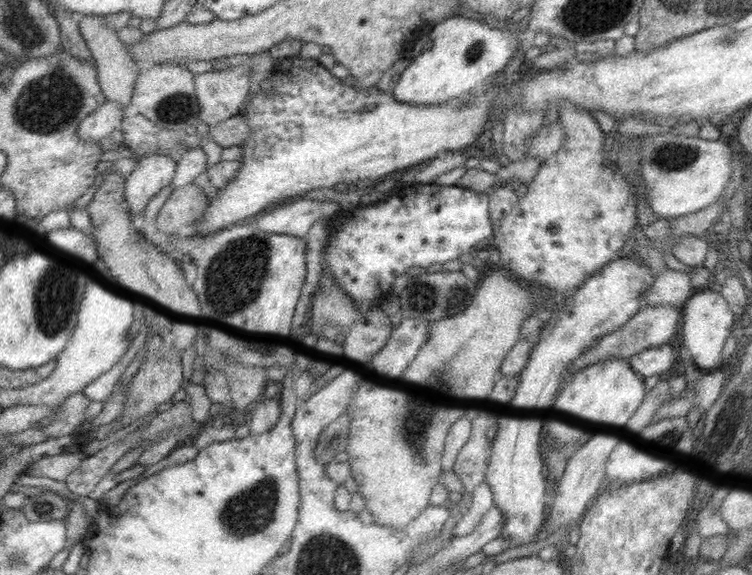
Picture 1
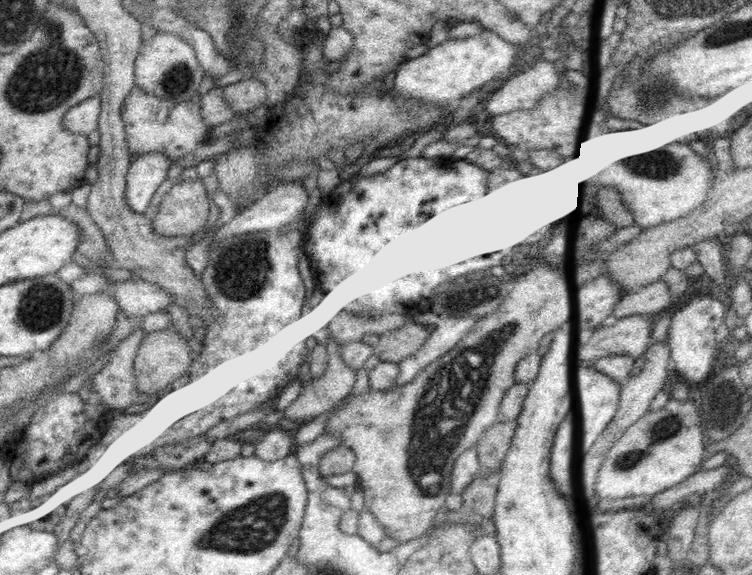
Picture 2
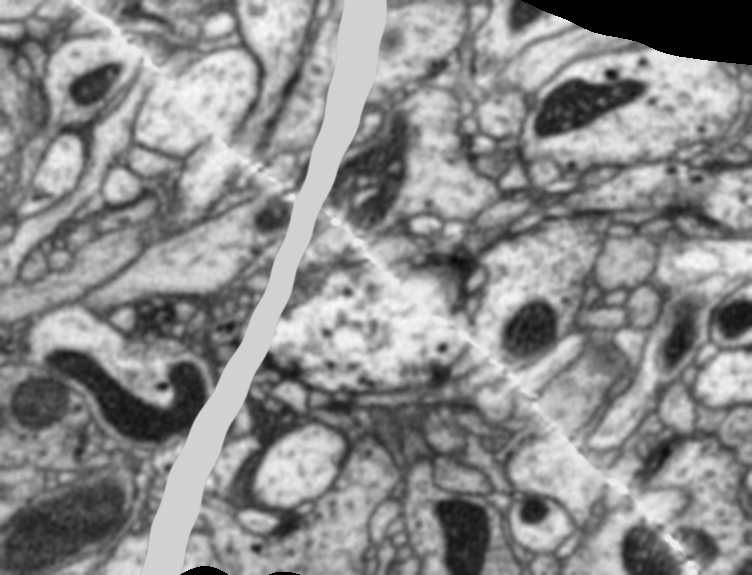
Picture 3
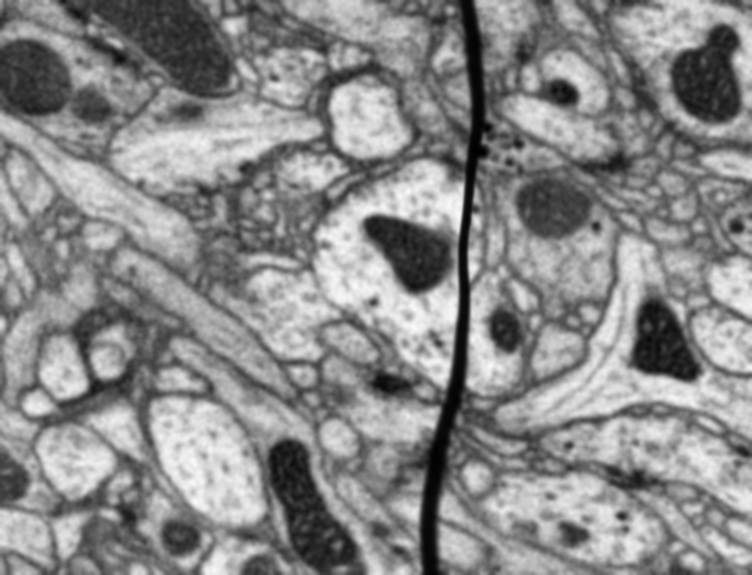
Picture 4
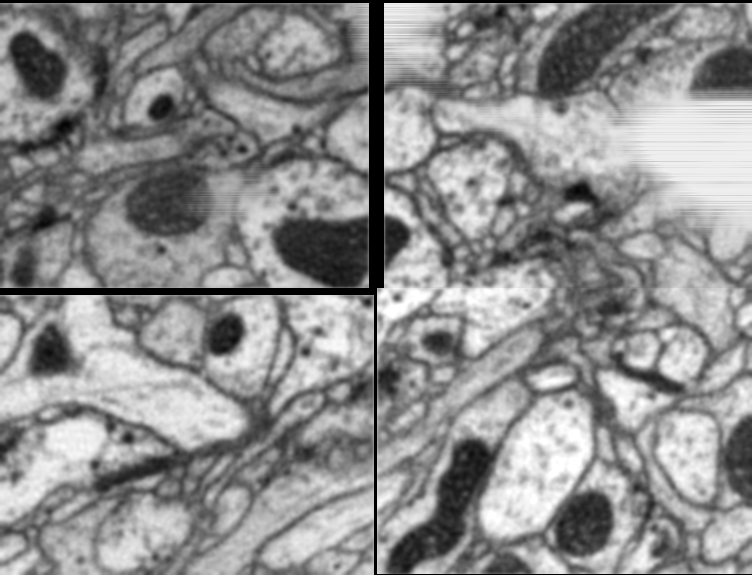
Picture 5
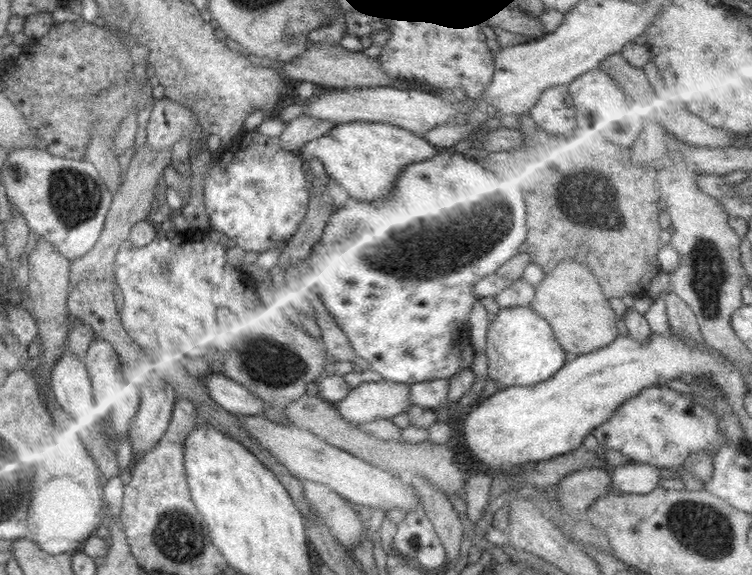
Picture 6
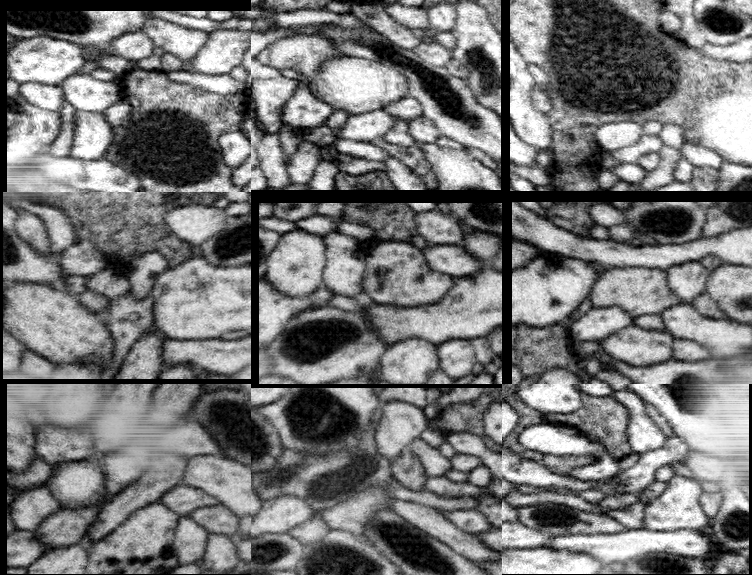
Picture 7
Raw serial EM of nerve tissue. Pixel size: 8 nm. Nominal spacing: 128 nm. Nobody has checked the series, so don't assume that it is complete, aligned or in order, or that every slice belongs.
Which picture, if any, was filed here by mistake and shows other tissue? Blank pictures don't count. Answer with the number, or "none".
7

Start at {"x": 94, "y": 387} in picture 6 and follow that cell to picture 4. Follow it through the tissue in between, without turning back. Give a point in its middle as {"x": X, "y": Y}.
{"x": 107, "y": 367}

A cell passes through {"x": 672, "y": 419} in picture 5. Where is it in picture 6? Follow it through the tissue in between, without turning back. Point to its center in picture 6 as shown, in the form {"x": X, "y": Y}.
{"x": 65, "y": 507}

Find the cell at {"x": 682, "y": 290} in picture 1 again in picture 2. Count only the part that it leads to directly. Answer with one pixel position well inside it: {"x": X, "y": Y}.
{"x": 646, "y": 301}

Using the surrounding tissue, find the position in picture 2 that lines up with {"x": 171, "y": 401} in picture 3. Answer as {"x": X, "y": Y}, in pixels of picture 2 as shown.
{"x": 542, "y": 120}

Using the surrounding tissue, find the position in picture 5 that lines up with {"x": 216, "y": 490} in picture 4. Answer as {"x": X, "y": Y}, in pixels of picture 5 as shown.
{"x": 541, "y": 480}

